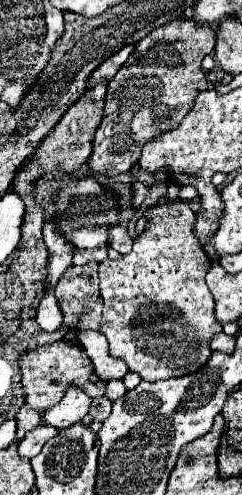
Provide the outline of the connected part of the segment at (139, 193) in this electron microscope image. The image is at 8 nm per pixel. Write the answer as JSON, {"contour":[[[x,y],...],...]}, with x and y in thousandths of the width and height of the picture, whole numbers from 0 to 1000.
{"contour":[[[545,364],[545,388],[554,388],[554,404],[545,404],[545,416],[570,424],[579,420],[579,412],[587,412],[587,404],[603,400],[603,388],[612,388],[612,380],[587,372],[587,368],[570,368],[570,364]]]}

